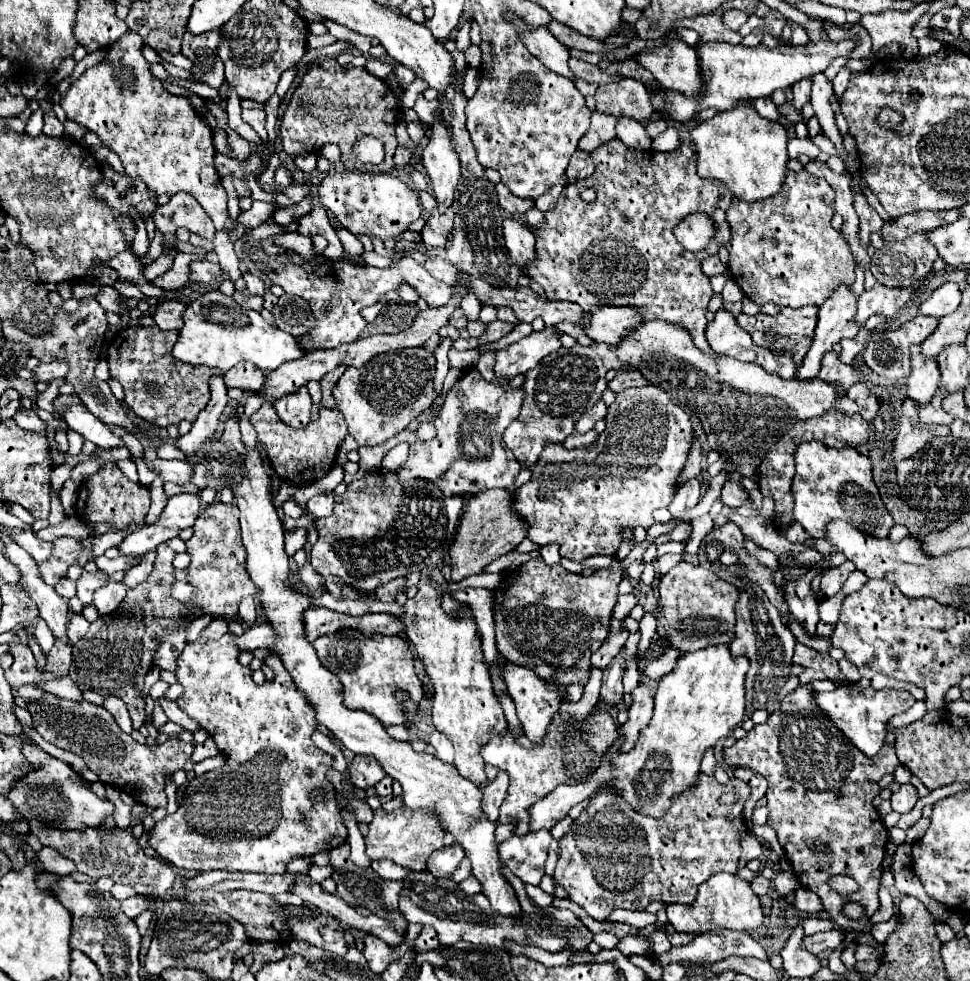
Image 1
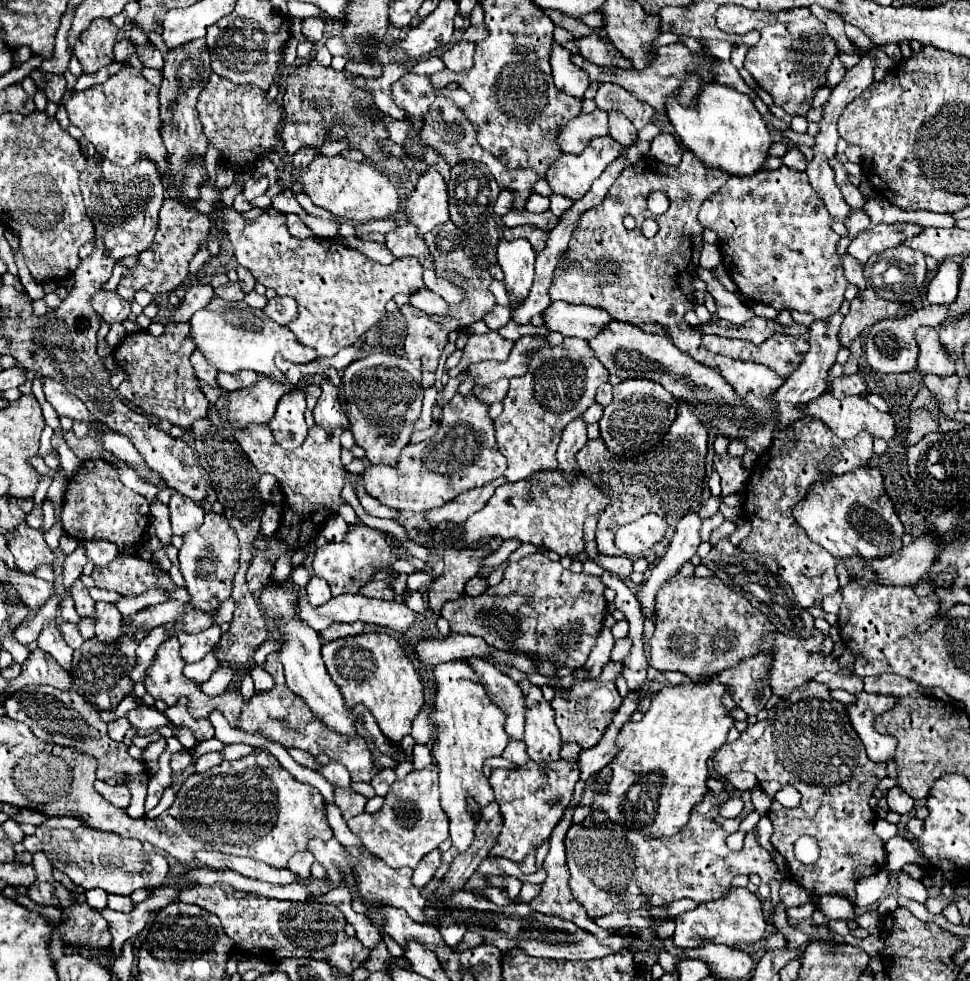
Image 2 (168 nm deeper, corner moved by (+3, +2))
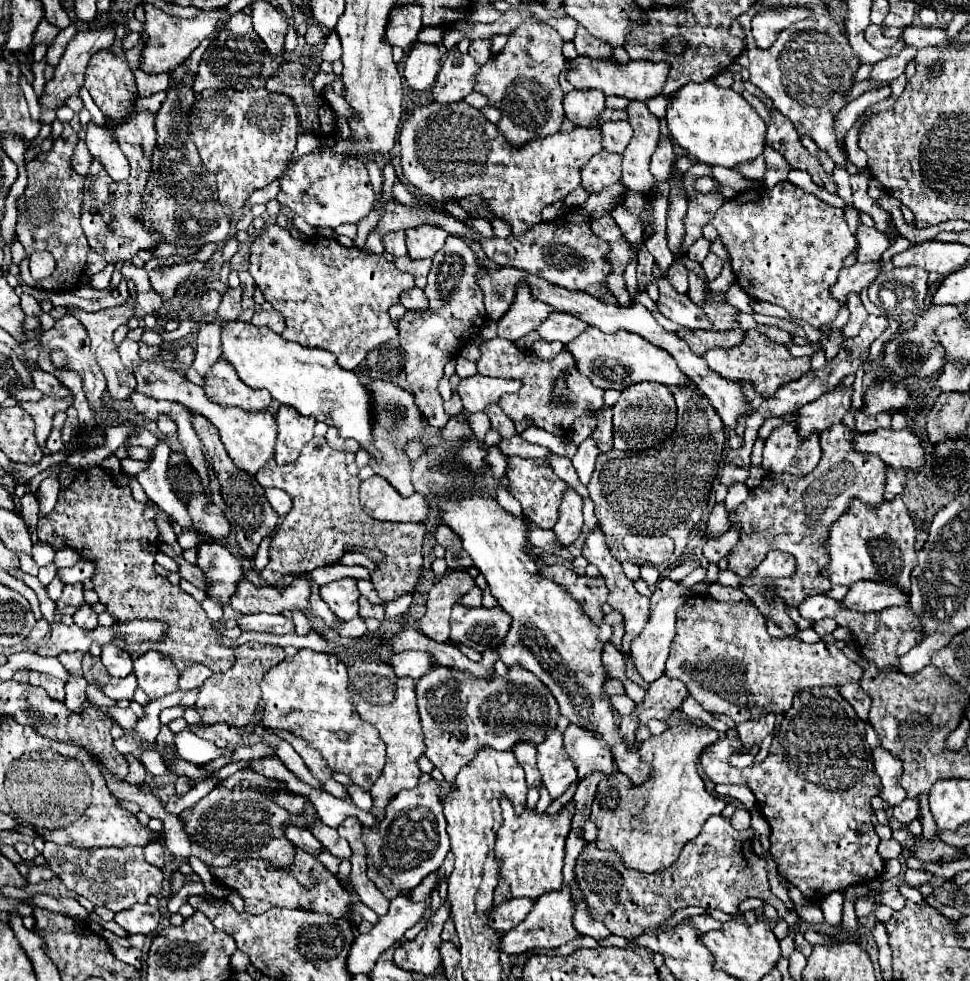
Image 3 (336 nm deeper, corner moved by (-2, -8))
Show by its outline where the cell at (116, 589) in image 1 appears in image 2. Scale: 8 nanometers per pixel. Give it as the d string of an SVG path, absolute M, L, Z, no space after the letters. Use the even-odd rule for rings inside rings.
M99 601L95 605L95 637L105 643L105 645L113 645L119 641L121 635L121 613L117 611L117 607L113 603L105 603Z

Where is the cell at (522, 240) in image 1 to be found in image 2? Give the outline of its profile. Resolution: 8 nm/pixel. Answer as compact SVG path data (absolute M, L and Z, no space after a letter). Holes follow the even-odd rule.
M515 239L515 241L501 241L499 247L497 247L497 259L499 259L499 265L503 269L503 283L505 283L505 289L509 293L509 299L511 299L511 305L517 307L521 301L527 299L529 291L531 291L531 285L534 281L534 265L536 260L536 253L531 247L531 243L527 239Z

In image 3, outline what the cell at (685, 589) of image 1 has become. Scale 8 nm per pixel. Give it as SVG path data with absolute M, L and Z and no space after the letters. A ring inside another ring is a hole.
M698 596L697 602L684 603L676 614L676 637L670 645L670 655L666 661L666 677L680 679L690 689L690 695L706 709L714 713L724 713L736 723L758 717L768 711L788 711L792 707L794 695L808 687L828 687L828 685L848 685L862 679L862 667L850 661L836 645L830 643L804 643L792 637L772 637L766 629L766 619L748 601L716 603L708 596Z

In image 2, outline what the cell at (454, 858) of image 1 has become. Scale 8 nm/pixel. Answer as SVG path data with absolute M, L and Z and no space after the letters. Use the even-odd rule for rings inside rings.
M425 857L423 861L425 861L425 863L423 863L423 865L421 865L421 863L417 865L417 869L415 869L415 873L413 873L413 879L411 879L411 883L413 883L415 887L419 887L419 889L425 887L425 885L431 881L431 877L433 877L433 873L435 873L435 869L437 869L437 867L431 867L431 865L427 863L427 857Z

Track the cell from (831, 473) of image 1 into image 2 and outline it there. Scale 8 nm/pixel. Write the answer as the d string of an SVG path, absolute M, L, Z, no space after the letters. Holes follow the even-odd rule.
M861 467L861 471L837 475L827 479L823 485L815 485L807 499L797 503L793 517L813 543L821 545L837 559L883 559L903 547L901 537L905 527L885 493L883 475L875 467Z

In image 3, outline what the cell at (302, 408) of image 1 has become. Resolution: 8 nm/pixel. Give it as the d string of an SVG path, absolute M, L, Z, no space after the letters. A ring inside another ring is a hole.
M282 405L276 415L278 439L276 439L276 463L286 465L298 459L304 445L314 437L314 417L304 417L296 409Z

